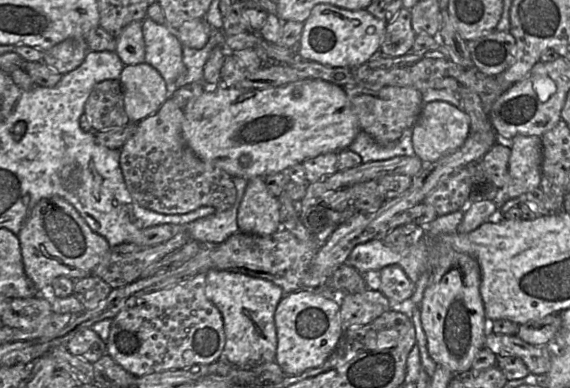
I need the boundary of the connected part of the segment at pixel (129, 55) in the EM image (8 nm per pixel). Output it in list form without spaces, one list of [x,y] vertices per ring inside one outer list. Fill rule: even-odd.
[[[132,21],[122,29],[116,39],[115,52],[124,65],[137,65],[145,62],[142,21]]]

